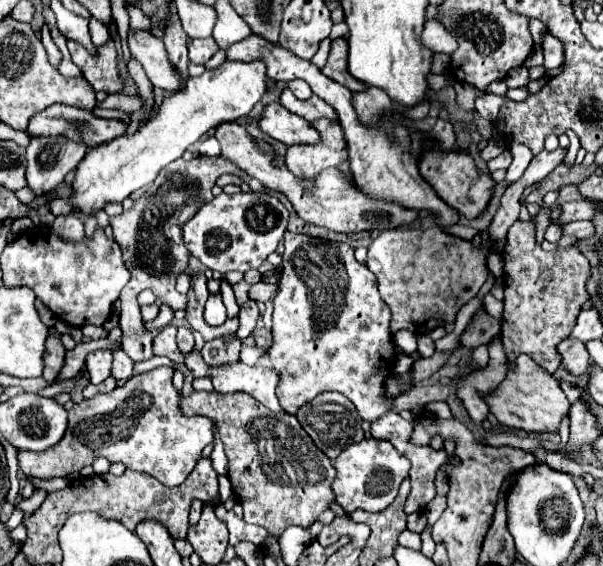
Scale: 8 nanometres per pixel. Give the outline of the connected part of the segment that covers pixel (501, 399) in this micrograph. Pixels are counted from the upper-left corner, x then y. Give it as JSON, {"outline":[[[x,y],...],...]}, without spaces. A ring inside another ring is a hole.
{"outline":[[[518,356],[510,366],[506,366],[506,378],[492,390],[484,394],[484,402],[488,404],[490,412],[498,418],[500,424],[508,428],[528,430],[528,432],[554,432],[560,426],[560,420],[568,414],[570,402],[562,392],[560,384],[544,372],[544,368],[536,368],[530,356]]]}

